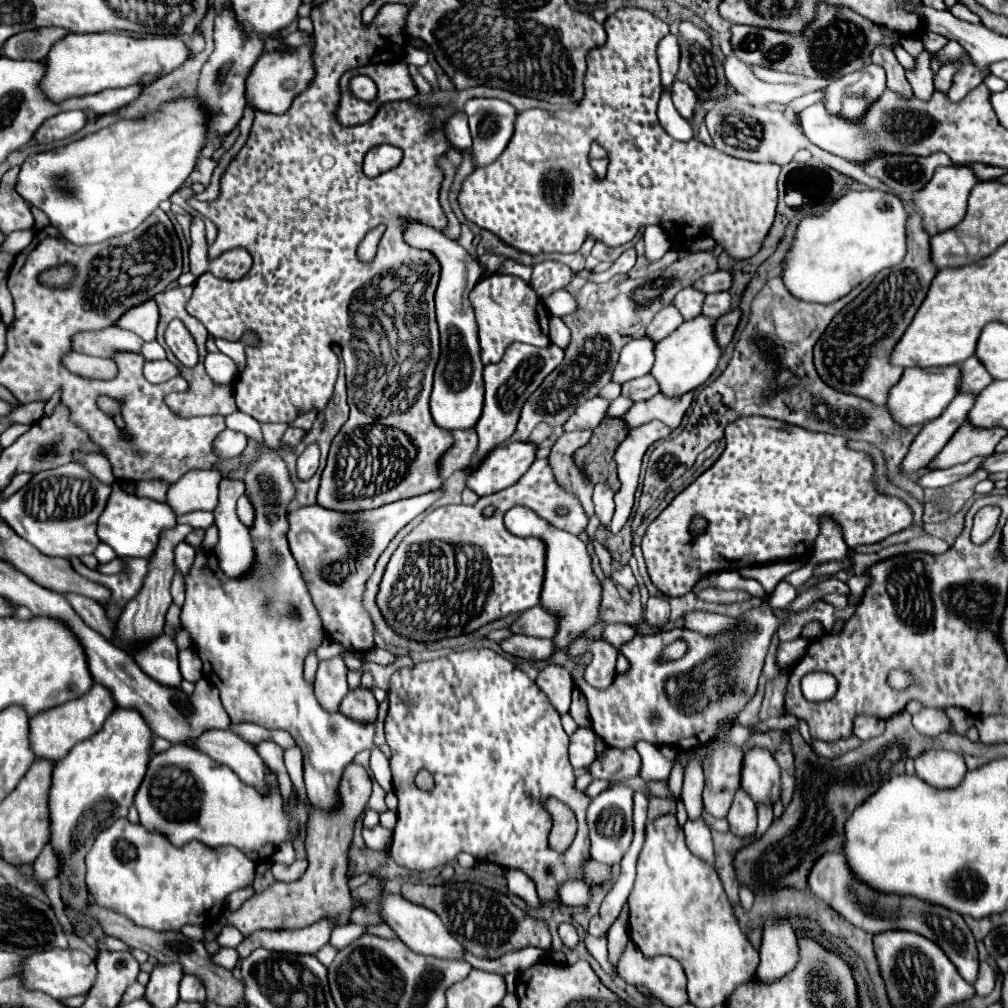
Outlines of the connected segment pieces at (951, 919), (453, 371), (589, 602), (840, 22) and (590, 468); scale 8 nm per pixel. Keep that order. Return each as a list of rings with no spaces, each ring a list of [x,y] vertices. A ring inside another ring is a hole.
[[[829,852],[815,860],[813,868],[809,870],[807,888],[811,890],[813,896],[827,902],[843,918],[847,918],[857,928],[863,928],[865,932],[877,934],[883,930],[903,928],[903,930],[919,932],[921,936],[937,942],[943,948],[943,952],[949,956],[949,960],[957,966],[959,974],[969,984],[975,984],[977,972],[979,972],[979,952],[975,946],[975,938],[961,914],[945,910],[945,908],[929,904],[929,902],[923,902],[923,900],[917,900],[917,898],[889,896],[889,894],[873,892],[871,888],[867,888],[865,884],[861,884],[859,880],[853,878],[853,874],[849,872],[849,866],[845,864],[845,856],[841,852]]]
[[[417,220],[403,222],[403,238],[409,246],[419,250],[429,250],[439,266],[441,280],[435,292],[437,306],[437,322],[441,332],[441,358],[435,368],[435,382],[431,394],[431,416],[433,422],[443,430],[467,430],[477,424],[483,410],[483,362],[479,358],[479,340],[477,340],[477,324],[473,316],[473,308],[467,302],[467,294],[477,284],[483,274],[483,268],[471,258],[463,246],[445,234],[437,232],[433,226],[427,226]]]
[[[513,506],[505,512],[505,528],[519,538],[539,538],[545,544],[545,580],[541,590],[541,604],[555,614],[559,614],[559,632],[555,636],[555,650],[567,646],[575,636],[593,628],[597,618],[597,608],[601,600],[601,586],[591,570],[591,558],[587,554],[587,544],[575,534],[555,528],[547,520],[539,518],[533,510],[525,506]]]
[[[821,8],[821,16],[817,16],[813,28],[809,28],[809,32],[801,36],[801,40],[793,40],[793,36],[785,36],[769,28],[733,24],[729,42],[733,54],[749,66],[767,66],[779,72],[789,72],[805,78],[833,78],[855,72],[871,62],[871,54],[877,46],[893,50],[893,44],[899,44],[891,38],[885,38],[879,26],[847,8]]]
[[[605,418],[593,430],[591,440],[573,454],[573,460],[577,468],[581,468],[585,480],[589,482],[595,480],[595,484],[603,482],[613,492],[619,492],[617,466],[613,454],[625,436],[627,436],[627,428],[621,418]]]

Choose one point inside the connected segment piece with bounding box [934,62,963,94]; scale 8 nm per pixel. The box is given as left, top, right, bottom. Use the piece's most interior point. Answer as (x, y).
(943, 79)

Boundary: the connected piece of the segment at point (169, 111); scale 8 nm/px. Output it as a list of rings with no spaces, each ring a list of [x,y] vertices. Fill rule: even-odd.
[[[175,100],[161,108],[161,114],[147,116],[143,120],[119,120],[95,134],[89,134],[77,142],[63,148],[39,152],[27,156],[17,178],[19,196],[43,210],[65,240],[77,246],[101,244],[109,238],[121,236],[137,228],[163,200],[169,200],[173,192],[181,188],[185,178],[191,174],[197,156],[205,146],[205,124],[207,116],[201,104],[195,100]],[[189,140],[193,142],[193,152],[189,154]]]

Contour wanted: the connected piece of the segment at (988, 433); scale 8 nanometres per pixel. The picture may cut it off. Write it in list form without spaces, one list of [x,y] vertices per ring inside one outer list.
[[[963,424],[927,466],[937,470],[969,462],[977,456],[989,456],[1003,436],[1007,436],[1005,428],[969,428],[969,424]]]

